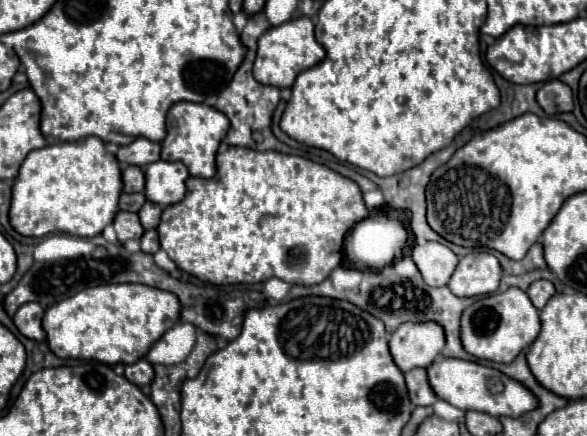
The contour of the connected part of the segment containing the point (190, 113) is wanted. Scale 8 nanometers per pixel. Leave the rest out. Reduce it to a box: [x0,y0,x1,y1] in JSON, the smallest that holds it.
[161,101,229,177]

